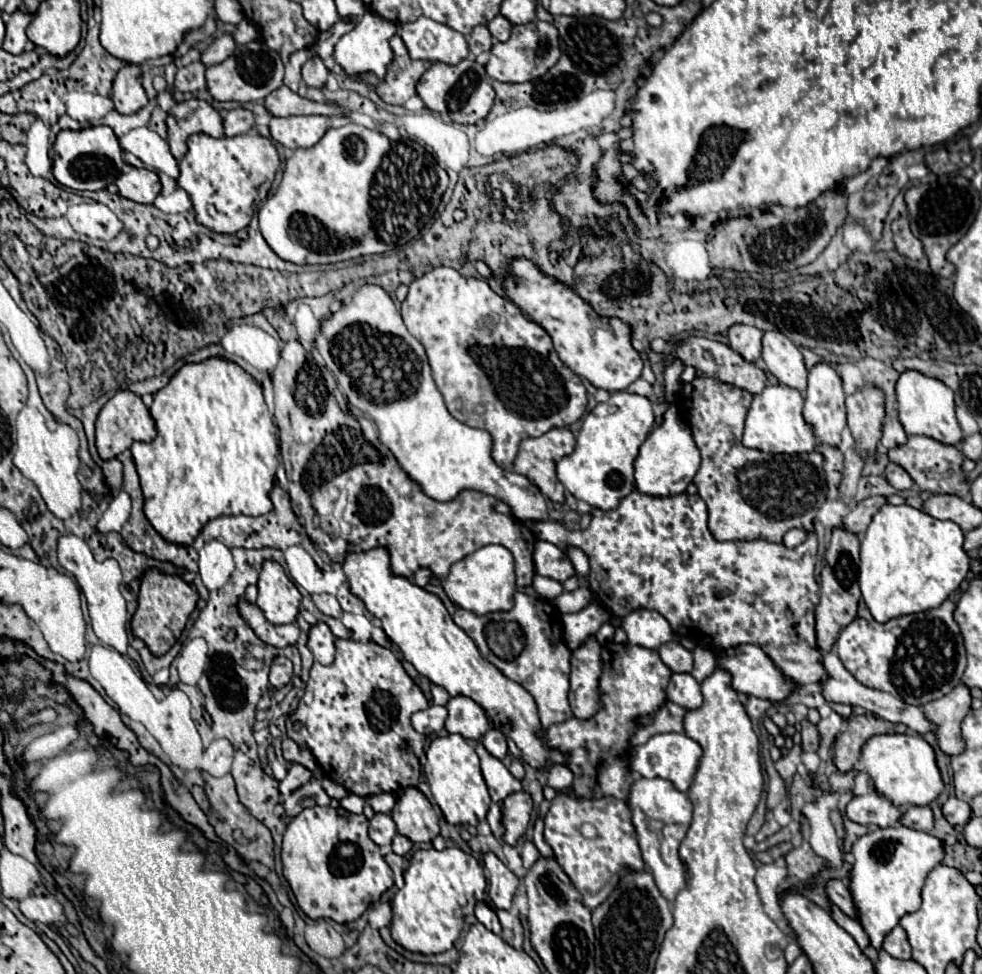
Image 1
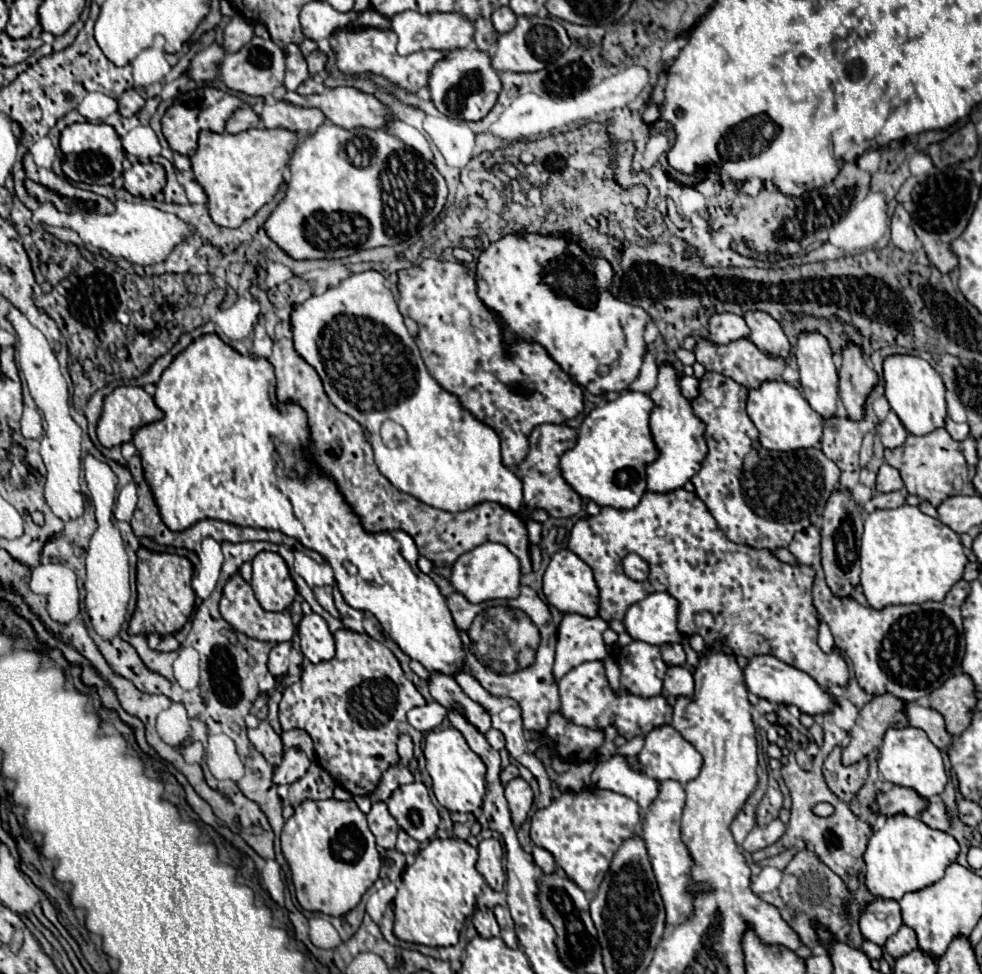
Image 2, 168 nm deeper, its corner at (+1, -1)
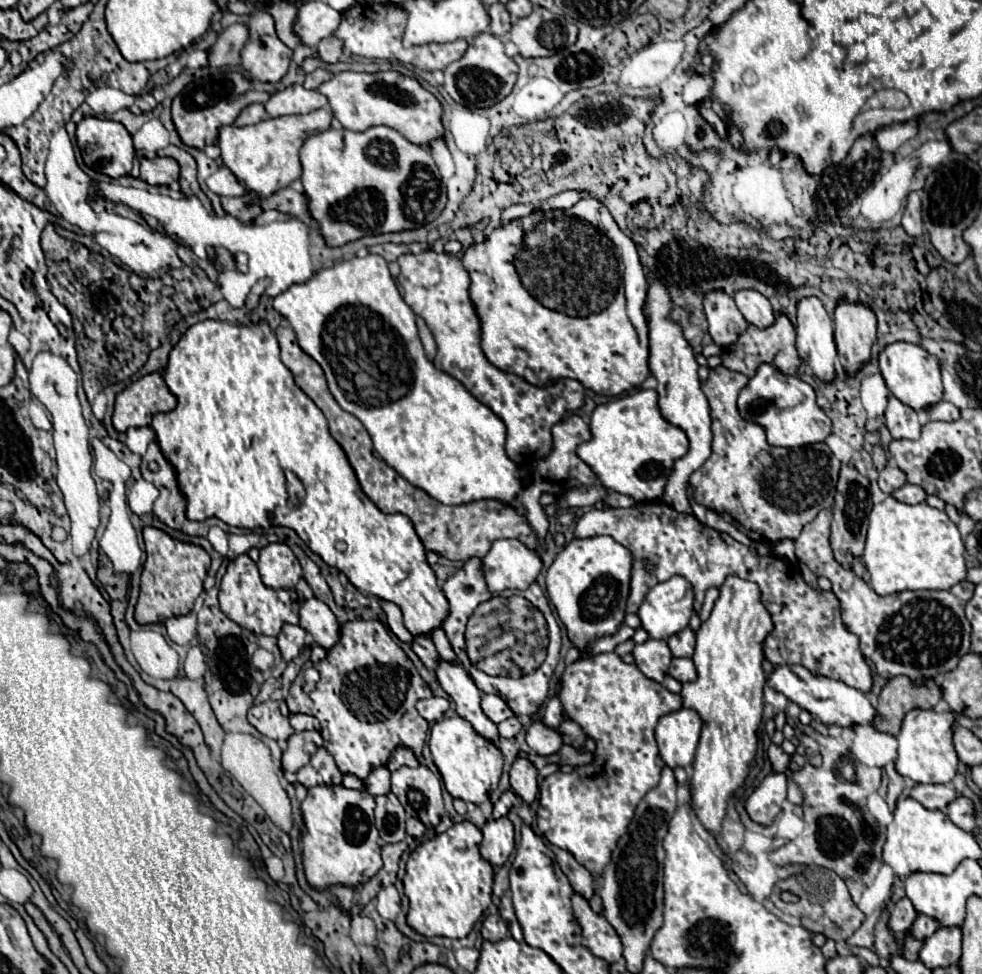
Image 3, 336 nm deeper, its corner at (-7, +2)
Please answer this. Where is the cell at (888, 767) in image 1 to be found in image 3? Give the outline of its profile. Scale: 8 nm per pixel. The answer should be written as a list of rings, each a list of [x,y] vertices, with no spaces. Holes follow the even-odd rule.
[[[914,709],[902,721],[898,733],[898,759],[896,771],[902,777],[910,777],[914,783],[950,783],[958,769],[958,757],[952,745],[952,723],[956,713],[936,713]]]

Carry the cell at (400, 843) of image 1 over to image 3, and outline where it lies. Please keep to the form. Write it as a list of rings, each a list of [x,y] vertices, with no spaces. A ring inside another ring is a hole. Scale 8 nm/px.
[[[408,819],[408,821],[406,821],[406,833],[408,833],[410,837],[414,837],[414,839],[420,839],[420,837],[424,837],[426,827],[420,825],[420,821],[416,821],[416,819]]]

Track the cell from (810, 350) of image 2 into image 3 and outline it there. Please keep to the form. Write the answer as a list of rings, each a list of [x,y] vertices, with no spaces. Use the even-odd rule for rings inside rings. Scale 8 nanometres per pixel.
[[[810,297],[798,303],[798,325],[796,325],[796,349],[810,371],[822,381],[830,383],[836,377],[836,343],[834,343],[834,321],[826,313],[820,299]]]

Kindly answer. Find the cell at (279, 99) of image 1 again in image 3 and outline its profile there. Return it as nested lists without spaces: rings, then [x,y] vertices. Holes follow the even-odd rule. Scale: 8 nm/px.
[[[396,71],[384,73],[338,73],[318,87],[328,97],[334,117],[348,131],[366,131],[372,125],[386,125],[402,133],[410,143],[428,145],[428,141],[442,137],[442,109],[438,99],[428,93],[416,79]]]

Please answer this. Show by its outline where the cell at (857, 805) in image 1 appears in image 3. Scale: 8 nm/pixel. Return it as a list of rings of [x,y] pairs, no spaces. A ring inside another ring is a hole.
[[[914,785],[910,797],[920,801],[926,809],[940,809],[944,811],[946,805],[956,799],[956,791],[952,785]]]

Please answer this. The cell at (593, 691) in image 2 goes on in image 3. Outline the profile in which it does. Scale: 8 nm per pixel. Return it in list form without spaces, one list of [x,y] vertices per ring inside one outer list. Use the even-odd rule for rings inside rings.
[[[614,651],[580,659],[566,667],[562,675],[560,701],[568,719],[576,721],[588,737],[596,741],[596,759],[586,767],[576,767],[570,775],[548,775],[540,785],[540,805],[536,813],[538,831],[556,847],[566,849],[594,877],[600,877],[610,863],[618,839],[626,833],[640,799],[658,783],[664,761],[658,755],[654,727],[662,715],[682,709],[682,699],[664,685],[648,681],[634,663],[626,665]]]

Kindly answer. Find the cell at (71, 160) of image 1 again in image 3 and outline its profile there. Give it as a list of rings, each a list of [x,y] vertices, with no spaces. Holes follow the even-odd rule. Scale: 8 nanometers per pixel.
[[[86,117],[76,125],[76,141],[82,151],[84,165],[92,167],[98,173],[104,173],[112,179],[118,179],[122,175],[130,175],[132,161],[134,161],[134,147],[132,137],[124,129],[122,123],[110,121],[110,119],[98,119],[98,117]]]

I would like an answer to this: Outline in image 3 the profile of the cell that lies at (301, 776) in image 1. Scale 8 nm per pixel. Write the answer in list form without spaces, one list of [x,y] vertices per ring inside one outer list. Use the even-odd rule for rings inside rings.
[[[294,733],[288,739],[288,749],[282,755],[282,769],[296,773],[304,765],[308,765],[312,757],[312,747],[320,747],[318,733]],[[312,743],[312,745],[310,745]]]

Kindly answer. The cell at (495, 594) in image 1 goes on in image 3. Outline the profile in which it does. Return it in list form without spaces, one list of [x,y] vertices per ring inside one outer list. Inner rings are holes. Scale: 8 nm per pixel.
[[[516,539],[494,541],[486,557],[482,557],[482,573],[490,593],[506,589],[524,591],[542,569],[538,551],[530,551]]]

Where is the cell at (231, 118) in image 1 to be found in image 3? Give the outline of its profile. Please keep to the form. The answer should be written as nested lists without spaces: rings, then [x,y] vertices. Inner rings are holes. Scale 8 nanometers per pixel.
[[[252,103],[252,105],[248,105],[248,107],[240,113],[240,117],[236,119],[236,125],[238,125],[238,127],[256,125],[256,123],[260,123],[260,121],[264,121],[264,119],[268,119],[268,113],[266,113],[264,105],[262,105],[262,103]]]

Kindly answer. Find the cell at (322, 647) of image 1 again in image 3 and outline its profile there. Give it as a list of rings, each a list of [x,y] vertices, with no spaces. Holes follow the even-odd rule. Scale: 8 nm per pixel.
[[[312,597],[300,607],[300,627],[312,635],[314,643],[330,649],[340,637],[340,625],[326,603]]]

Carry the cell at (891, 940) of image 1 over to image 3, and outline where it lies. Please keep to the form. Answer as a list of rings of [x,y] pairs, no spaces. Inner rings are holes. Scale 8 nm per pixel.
[[[918,915],[916,921],[914,921],[914,925],[910,927],[910,935],[912,935],[914,939],[918,939],[918,941],[924,941],[924,939],[928,939],[930,935],[934,935],[934,931],[936,931],[938,927],[940,927],[940,925],[936,925],[936,921],[932,921],[930,917]]]

